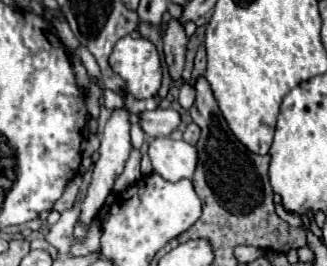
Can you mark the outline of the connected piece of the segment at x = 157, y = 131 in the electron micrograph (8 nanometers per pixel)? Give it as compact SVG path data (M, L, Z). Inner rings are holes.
M157 108L153 112L143 112L141 114L141 128L151 138L169 136L173 130L179 128L179 124L181 124L181 114L173 108L169 108L169 110Z

